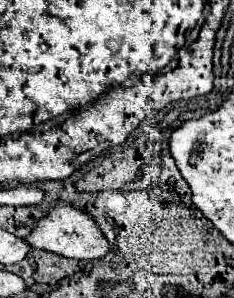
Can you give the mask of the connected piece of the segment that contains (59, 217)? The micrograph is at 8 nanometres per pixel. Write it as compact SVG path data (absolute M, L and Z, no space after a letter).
M58 200L46 214L46 218L38 218L32 226L30 236L26 238L26 244L38 250L48 250L54 254L60 254L64 258L76 258L76 260L96 260L102 258L108 252L108 240L104 238L100 226L94 222L94 218L80 210L74 208L68 202Z

